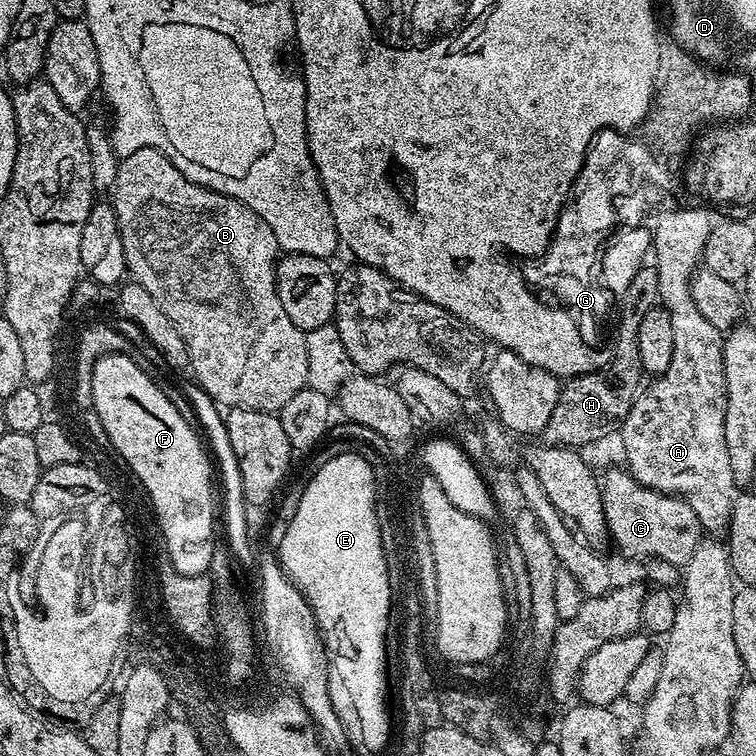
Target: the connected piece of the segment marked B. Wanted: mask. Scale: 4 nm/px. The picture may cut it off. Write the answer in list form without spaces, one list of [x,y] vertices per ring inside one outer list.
[[[153,148],[134,150],[134,154],[125,156],[119,161],[117,177],[114,178],[110,187],[111,194],[110,203],[118,218],[122,250],[128,267],[127,275],[135,283],[146,286],[146,290],[150,290],[150,294],[154,294],[154,302],[158,302],[158,306],[162,306],[166,318],[170,318],[170,322],[174,322],[178,334],[182,334],[182,342],[186,342],[186,350],[188,351],[190,372],[193,372],[192,376],[195,382],[225,409],[249,408],[259,412],[279,413],[280,408],[286,406],[286,402],[290,402],[290,398],[294,398],[294,394],[298,394],[298,390],[306,387],[308,371],[306,370],[306,334],[301,328],[294,326],[294,322],[290,322],[290,317],[286,314],[276,293],[278,245],[274,238],[274,230],[270,230],[270,226],[266,226],[266,222],[262,222],[262,218],[258,218],[258,214],[254,214],[254,210],[250,210],[250,206],[246,206],[221,192],[203,188],[201,184],[195,184],[194,181],[185,178],[176,169],[174,162],[170,158],[166,158],[164,152]]]

